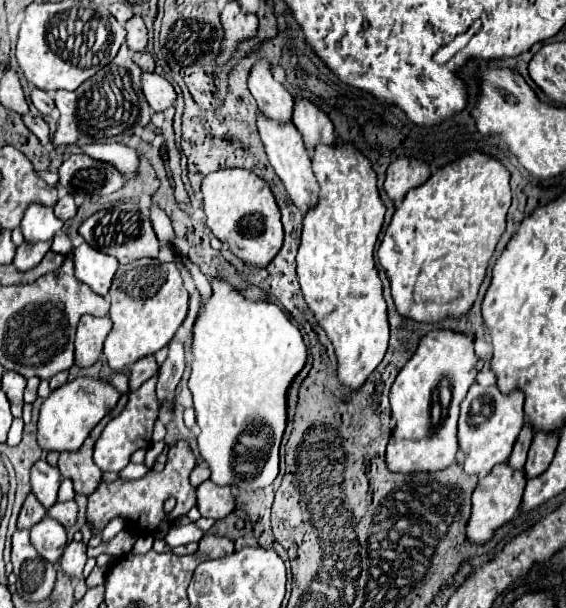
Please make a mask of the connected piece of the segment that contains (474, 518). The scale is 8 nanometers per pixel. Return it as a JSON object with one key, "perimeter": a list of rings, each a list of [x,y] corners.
{"perimeter":[[[507,462],[497,464],[497,468],[493,468],[493,472],[479,478],[479,484],[473,492],[473,512],[471,512],[471,518],[469,518],[469,524],[467,524],[467,530],[469,530],[467,536],[469,536],[471,542],[475,542],[475,544],[487,542],[499,526],[513,520],[513,516],[517,514],[517,510],[521,506],[525,484],[527,484],[525,472],[509,468]]]}

